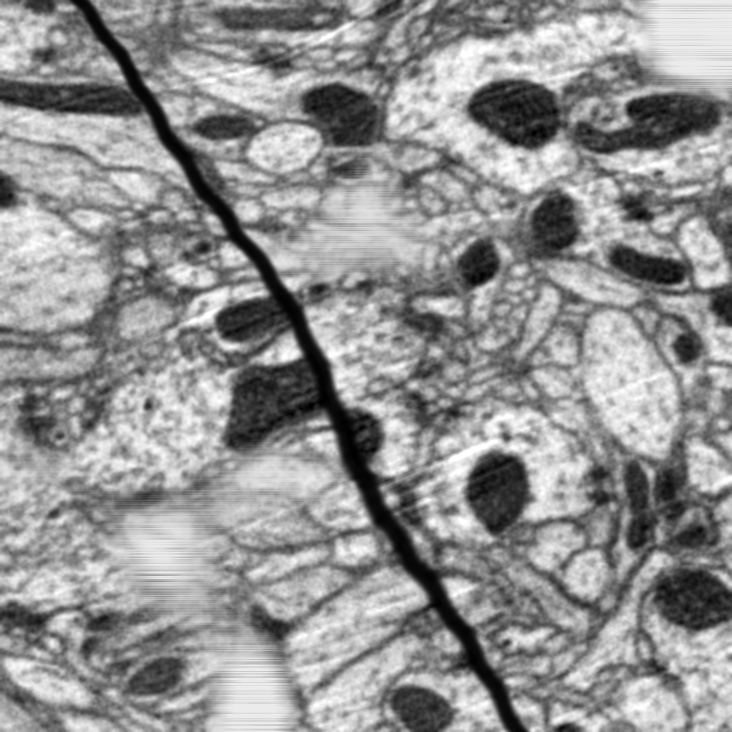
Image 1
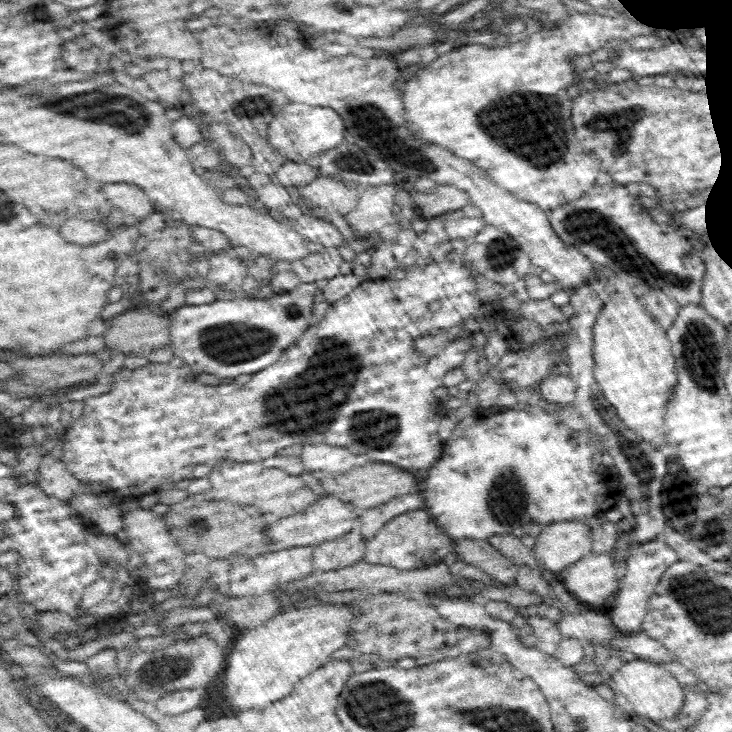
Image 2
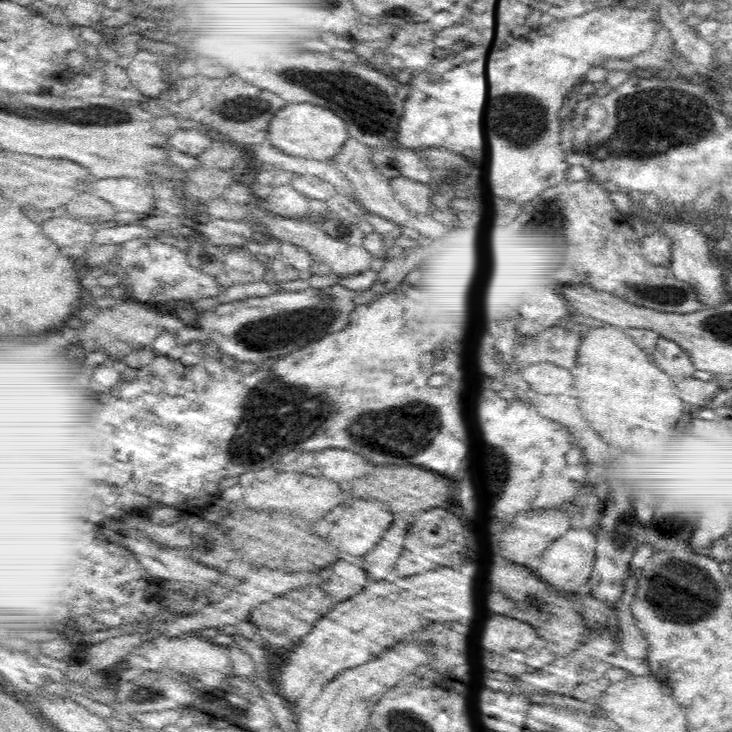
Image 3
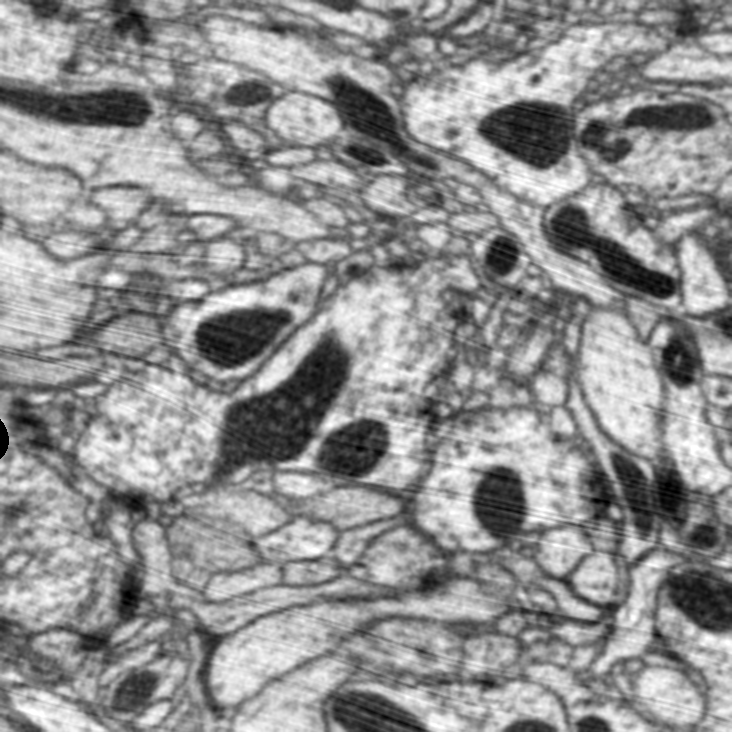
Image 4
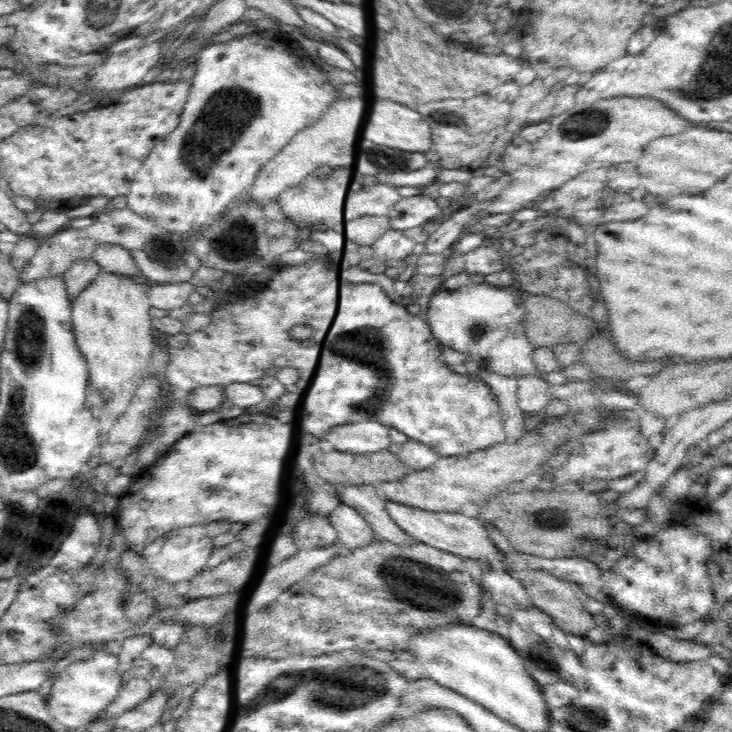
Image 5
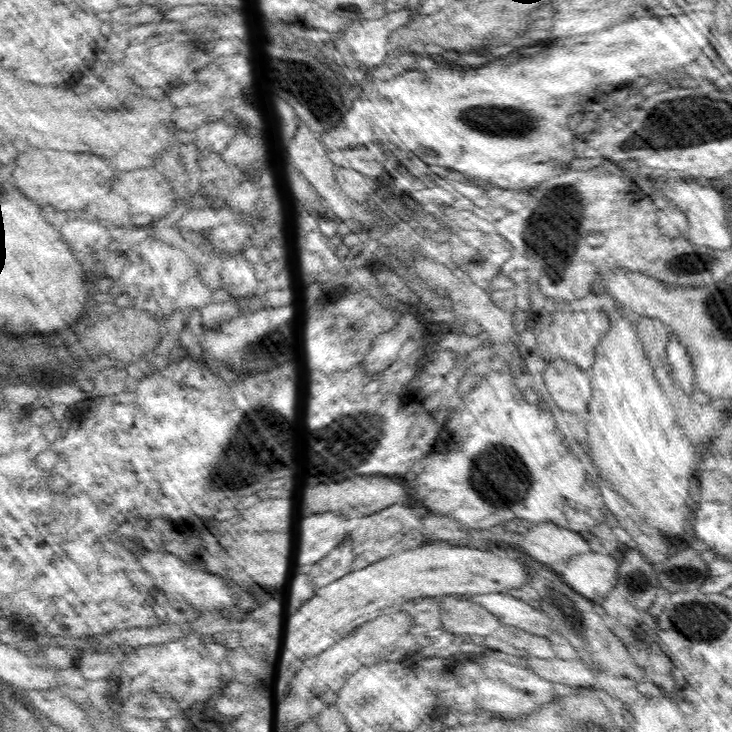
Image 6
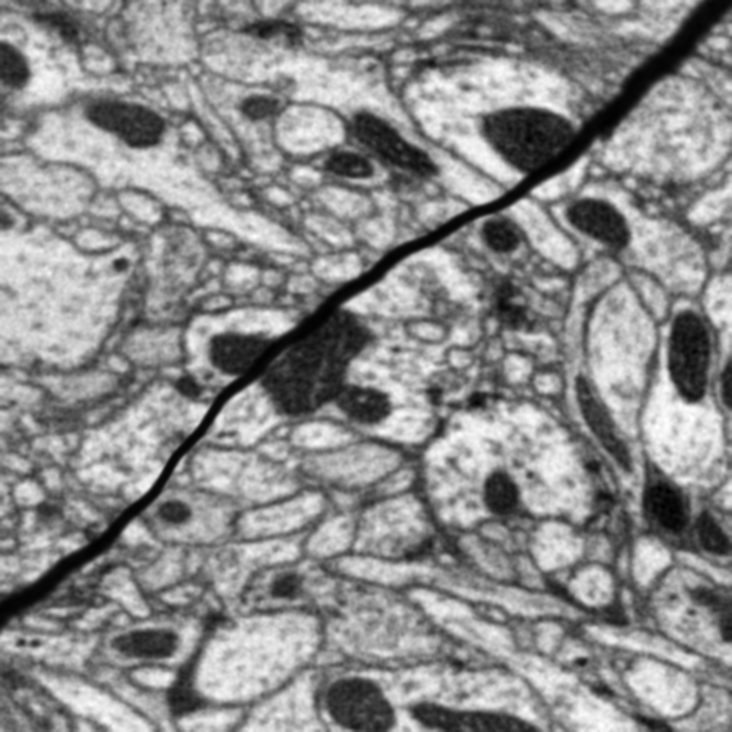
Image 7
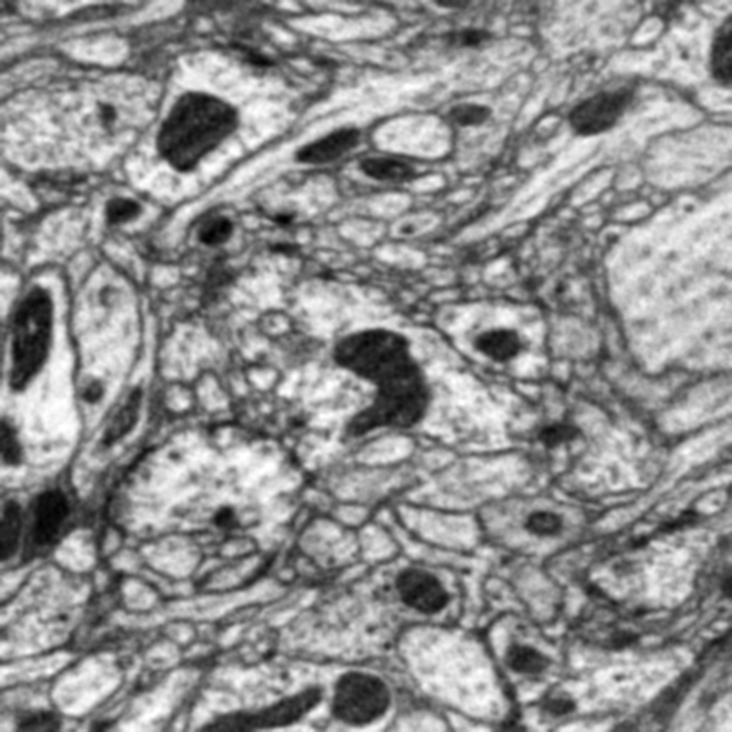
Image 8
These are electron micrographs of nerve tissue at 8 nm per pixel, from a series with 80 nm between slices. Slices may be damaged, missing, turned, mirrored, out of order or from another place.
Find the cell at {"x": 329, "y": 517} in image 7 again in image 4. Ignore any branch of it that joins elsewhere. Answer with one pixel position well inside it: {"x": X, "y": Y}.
{"x": 305, "y": 574}

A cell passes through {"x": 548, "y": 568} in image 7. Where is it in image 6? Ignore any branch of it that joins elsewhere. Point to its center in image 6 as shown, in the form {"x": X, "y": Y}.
{"x": 548, "y": 544}

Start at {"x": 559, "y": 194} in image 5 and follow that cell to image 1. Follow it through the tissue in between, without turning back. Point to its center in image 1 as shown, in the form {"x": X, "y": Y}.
{"x": 142, "y": 186}

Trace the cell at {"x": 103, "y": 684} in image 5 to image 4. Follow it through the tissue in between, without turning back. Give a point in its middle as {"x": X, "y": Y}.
{"x": 666, "y": 693}

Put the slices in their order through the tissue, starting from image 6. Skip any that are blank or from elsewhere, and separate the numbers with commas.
6, 3, 1, 4, 2, 7, 8, 5

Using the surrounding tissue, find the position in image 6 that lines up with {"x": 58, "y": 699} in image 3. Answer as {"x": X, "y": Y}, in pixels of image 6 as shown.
{"x": 66, "y": 705}

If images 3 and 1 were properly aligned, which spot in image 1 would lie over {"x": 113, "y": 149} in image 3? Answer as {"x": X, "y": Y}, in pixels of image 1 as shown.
{"x": 112, "y": 135}

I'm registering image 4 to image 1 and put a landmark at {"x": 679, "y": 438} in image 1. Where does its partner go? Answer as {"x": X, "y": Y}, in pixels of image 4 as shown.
{"x": 673, "y": 447}

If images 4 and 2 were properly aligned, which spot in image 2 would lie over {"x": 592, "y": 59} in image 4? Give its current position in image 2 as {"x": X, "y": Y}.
{"x": 590, "y": 49}

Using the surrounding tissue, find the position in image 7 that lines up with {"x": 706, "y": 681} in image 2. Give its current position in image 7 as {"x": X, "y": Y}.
{"x": 725, "y": 684}

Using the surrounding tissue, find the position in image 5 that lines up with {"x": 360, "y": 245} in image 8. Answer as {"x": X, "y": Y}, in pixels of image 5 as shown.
{"x": 365, "y": 242}

